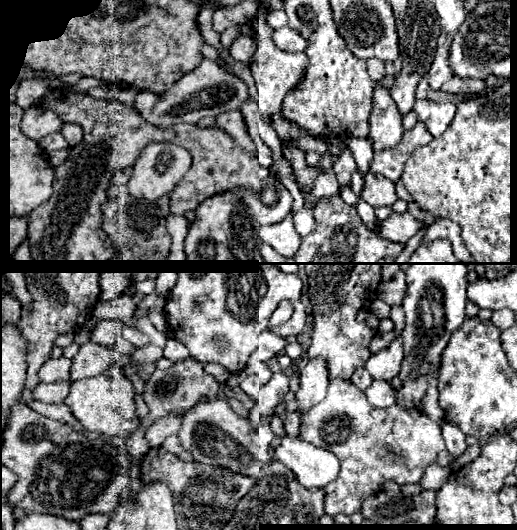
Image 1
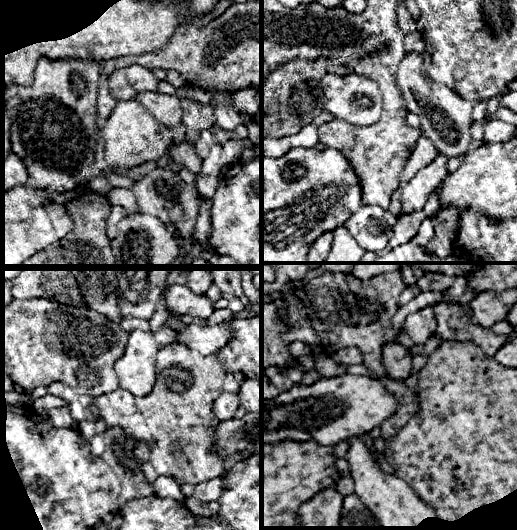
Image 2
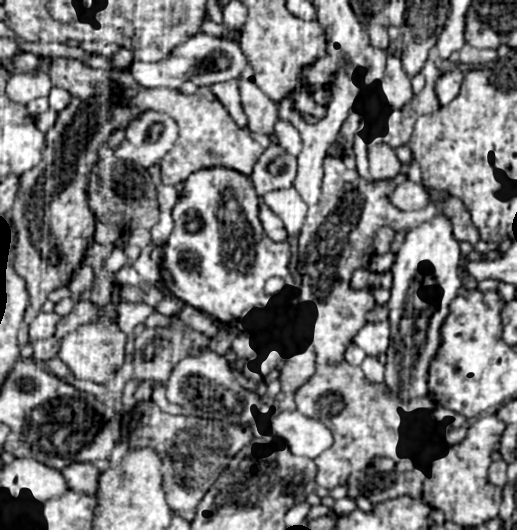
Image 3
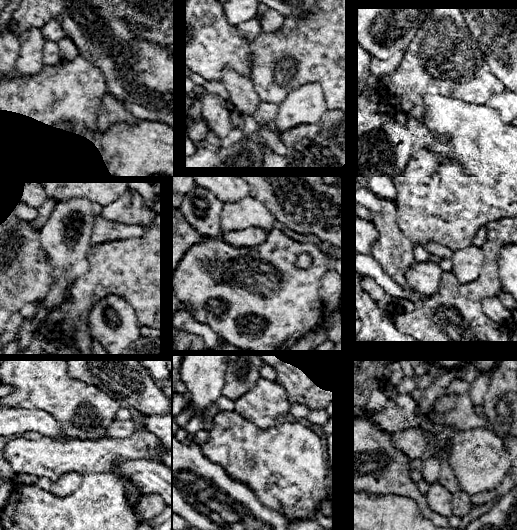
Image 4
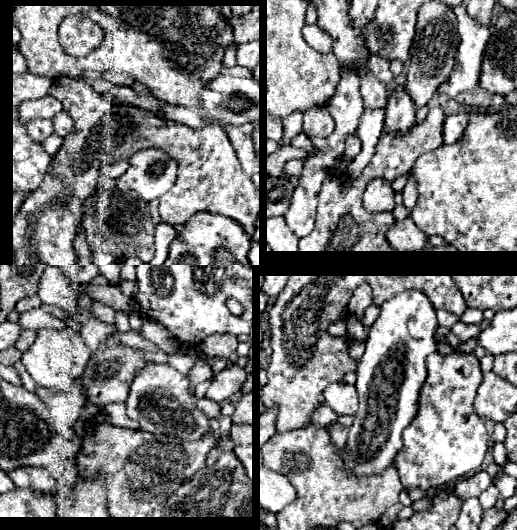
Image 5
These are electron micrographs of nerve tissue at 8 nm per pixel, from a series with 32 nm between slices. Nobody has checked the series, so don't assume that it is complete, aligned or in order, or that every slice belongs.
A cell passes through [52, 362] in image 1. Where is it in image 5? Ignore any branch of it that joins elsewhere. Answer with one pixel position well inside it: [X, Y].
[7, 334]

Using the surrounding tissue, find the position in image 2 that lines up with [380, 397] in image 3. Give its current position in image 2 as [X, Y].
[202, 424]

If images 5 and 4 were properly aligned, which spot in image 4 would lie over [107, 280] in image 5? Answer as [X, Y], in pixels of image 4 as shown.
[420, 387]

